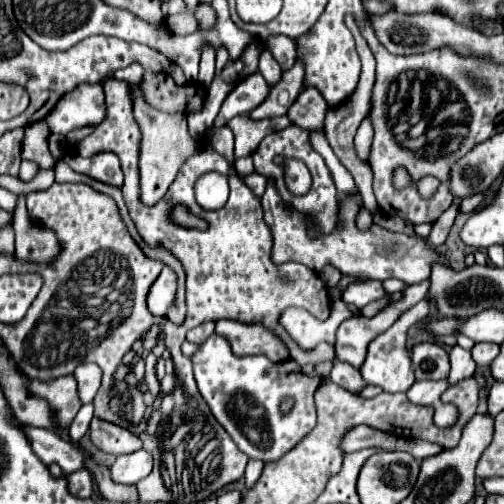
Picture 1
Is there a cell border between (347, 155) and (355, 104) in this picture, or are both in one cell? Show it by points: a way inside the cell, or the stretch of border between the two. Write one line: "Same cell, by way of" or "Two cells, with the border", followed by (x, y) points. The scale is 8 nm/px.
Same cell, by way of (351, 130)

